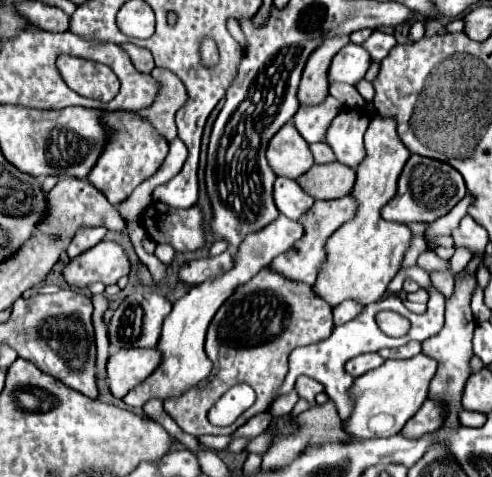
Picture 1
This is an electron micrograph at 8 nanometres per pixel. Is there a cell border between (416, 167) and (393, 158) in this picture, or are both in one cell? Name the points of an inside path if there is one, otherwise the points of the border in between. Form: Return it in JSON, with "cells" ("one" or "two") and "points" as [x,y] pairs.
{"cells":"two","points":[[410,225],[385,220],[381,216],[381,210],[395,197],[401,172],[412,155]]}

